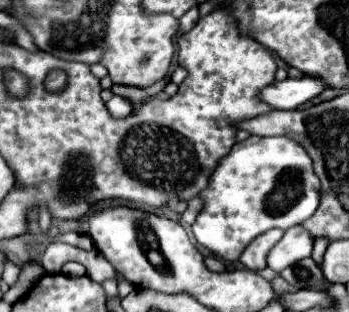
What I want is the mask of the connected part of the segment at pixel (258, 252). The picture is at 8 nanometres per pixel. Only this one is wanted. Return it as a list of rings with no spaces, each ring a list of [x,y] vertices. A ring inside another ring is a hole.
[[[269,230],[263,236],[257,236],[247,246],[247,250],[243,252],[243,256],[239,260],[243,260],[243,264],[249,270],[255,270],[255,272],[263,270],[267,266],[267,254],[269,254],[269,250],[281,240],[281,236],[283,236],[283,230]]]

